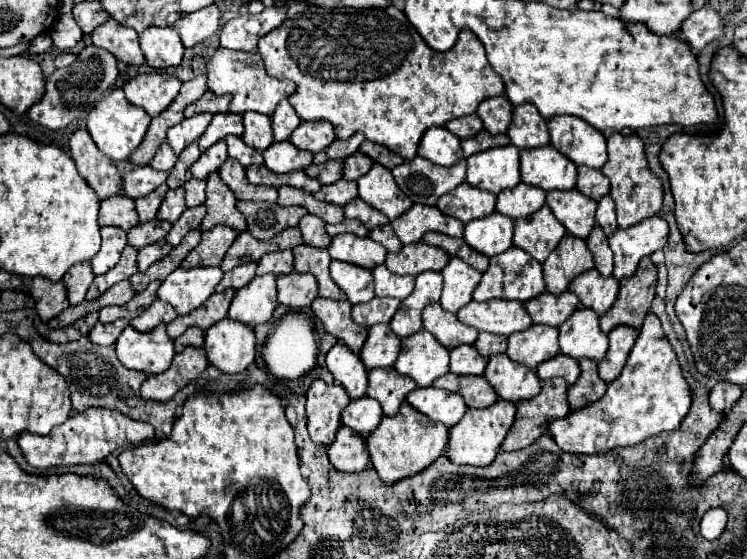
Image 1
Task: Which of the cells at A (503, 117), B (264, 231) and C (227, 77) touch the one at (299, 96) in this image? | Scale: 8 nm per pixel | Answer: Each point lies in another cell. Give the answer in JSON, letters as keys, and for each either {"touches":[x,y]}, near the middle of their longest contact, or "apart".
{"A":{"touches":[487,98]},"B":"apart","C":{"touches":[277,78]}}

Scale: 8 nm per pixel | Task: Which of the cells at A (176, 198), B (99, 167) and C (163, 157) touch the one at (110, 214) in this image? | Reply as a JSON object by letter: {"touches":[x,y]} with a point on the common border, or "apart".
{"A":"apart","B":{"touches":[113,196]},"C":"apart"}

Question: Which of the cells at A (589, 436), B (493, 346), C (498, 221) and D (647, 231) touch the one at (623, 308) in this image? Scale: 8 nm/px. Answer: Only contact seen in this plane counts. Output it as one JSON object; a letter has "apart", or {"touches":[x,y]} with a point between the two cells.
{"A":{"touches":[643,321]},"B":"apart","C":"apart","D":{"touches":[636,269]}}

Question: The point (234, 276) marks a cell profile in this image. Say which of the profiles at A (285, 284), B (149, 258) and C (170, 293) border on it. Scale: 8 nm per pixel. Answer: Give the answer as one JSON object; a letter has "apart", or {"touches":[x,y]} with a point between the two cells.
{"A":"apart","B":"apart","C":{"touches":[219,282]}}

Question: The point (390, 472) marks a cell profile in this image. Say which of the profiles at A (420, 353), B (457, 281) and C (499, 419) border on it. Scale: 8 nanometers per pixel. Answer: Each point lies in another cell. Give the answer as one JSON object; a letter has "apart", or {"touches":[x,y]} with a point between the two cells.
{"A":"apart","B":"apart","C":{"touches":[447,441]}}

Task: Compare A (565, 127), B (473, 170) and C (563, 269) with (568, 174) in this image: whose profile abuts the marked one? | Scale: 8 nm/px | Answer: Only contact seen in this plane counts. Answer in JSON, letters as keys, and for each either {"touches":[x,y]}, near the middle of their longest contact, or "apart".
{"A":{"touches":[563,154]},"B":{"touches":[519,166]},"C":"apart"}

